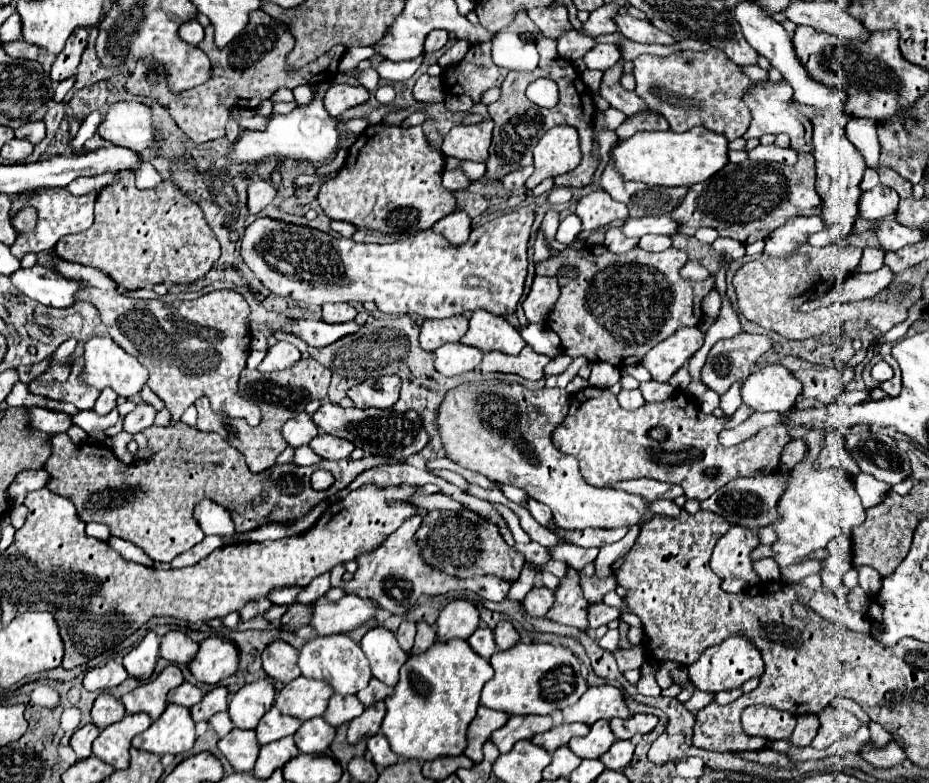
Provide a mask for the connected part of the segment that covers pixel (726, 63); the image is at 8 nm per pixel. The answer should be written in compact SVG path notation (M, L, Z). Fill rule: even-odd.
M712 48L708 52L674 52L670 56L642 54L634 60L636 94L656 112L660 112L674 132L686 132L694 126L704 126L708 130L726 134L734 140L746 132L750 124L750 110L742 102L742 90L750 86L748 76L722 54L722 50Z

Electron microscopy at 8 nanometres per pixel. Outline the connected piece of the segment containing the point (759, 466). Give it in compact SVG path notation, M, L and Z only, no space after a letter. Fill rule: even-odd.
M588 386L572 396L566 418L552 432L552 442L560 452L578 460L582 478L592 486L608 486L630 478L652 478L680 484L686 490L686 498L706 500L738 476L776 472L780 452L790 442L786 426L770 426L726 448L718 442L718 434L730 420L728 416L716 418L714 414L704 414L698 398L682 390L676 390L676 396L666 402L646 402L638 410L624 410L616 394L608 388ZM654 426L664 426L668 438L662 442L652 440L648 432ZM708 468L714 468L716 474L708 476Z

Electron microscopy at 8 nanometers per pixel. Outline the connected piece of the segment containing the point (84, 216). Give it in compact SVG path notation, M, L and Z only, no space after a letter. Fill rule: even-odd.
M50 188L50 190L40 190L40 192L36 192L34 196L30 196L30 198L24 202L18 201L16 204L12 204L10 209L11 222L14 214L26 204L34 206L38 212L38 218L40 218L40 220L38 220L38 226L36 226L30 234L20 232L20 234L16 236L16 242L14 242L14 246L12 246L12 254L14 254L16 258L22 258L22 256L26 256L26 254L30 254L30 252L50 250L62 236L66 236L66 234L76 234L76 232L84 232L84 230L86 230L88 226L92 226L92 222L94 222L94 198L96 198L96 192L90 192L90 194L86 194L86 196L72 196L70 192L66 192L66 190L62 190L62 188Z

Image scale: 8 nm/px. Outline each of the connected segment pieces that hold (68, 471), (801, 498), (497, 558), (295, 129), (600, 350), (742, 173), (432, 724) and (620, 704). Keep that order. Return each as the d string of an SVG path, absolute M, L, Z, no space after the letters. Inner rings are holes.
M170 420L168 426L150 426L150 428L142 430L142 434L148 438L148 450L152 452L152 456L134 460L130 464L122 462L112 452L112 448L108 448L106 444L92 444L92 442L74 444L68 438L68 434L56 434L50 438L52 454L46 460L44 470L50 474L46 488L60 494L60 496L70 498L78 510L78 516L84 522L106 524L110 528L112 536L118 536L122 540L128 540L128 542L140 546L156 562L170 562L176 554L190 550L192 546L196 546L204 538L202 528L194 518L194 508L196 508L196 504L200 504L206 498L224 506L236 524L236 532L244 532L244 530L254 530L254 528L262 526L264 522L296 520L296 518L304 516L306 512L310 512L310 508L316 506L318 502L322 502L322 500L334 496L338 490L346 488L360 472L380 466L384 462L390 462L380 456L366 456L362 460L352 460L352 458L324 460L324 462L320 462L320 468L332 472L334 484L326 490L314 490L310 486L310 476L316 470L314 466L276 464L276 466L272 466L272 470L252 474L248 470L248 464L246 464L242 452L232 448L218 434L208 434L204 430L196 430L188 424L184 424L182 420L178 420L178 422Z
M824 434L820 442L808 442L806 458L786 474L786 490L778 500L778 520L772 524L772 530L778 534L778 540L772 544L774 560L780 570L800 564L818 548L826 548L832 538L838 534L850 534L850 530L866 520L866 510L860 496L854 490L852 478L840 468L818 468L818 456L824 444Z
M452 510L428 512L422 520L420 530L416 532L416 544L422 554L422 560L428 566L438 568L440 572L456 578L494 574L498 578L514 582L518 580L522 566L526 564L524 556L504 542L498 526L478 516L476 512L452 512Z
M322 82L316 88L316 94L310 104L296 106L290 114L268 114L264 130L244 130L228 150L228 162L232 164L258 164L266 158L292 158L292 160L310 160L310 162L324 162L336 156L336 152L348 150L356 136L342 132L342 122L330 116L324 108L324 94L332 86L332 82Z
M586 246L584 250L564 250L558 254L552 254L550 258L536 264L536 274L542 276L554 276L560 284L560 298L550 312L546 324L550 330L554 330L562 340L564 354L578 358L586 356L592 362L608 362L616 368L624 368L628 364L638 364L640 358L658 342L674 334L674 330L682 326L696 326L702 316L700 302L702 298L712 290L714 276L706 280L684 280L680 276L680 268L686 264L688 252L678 248L668 248L664 252L646 252L642 248L632 248L626 254L614 254L606 250L604 246ZM564 264L572 264L578 268L578 276L562 278L558 276L558 268Z
M800 154L794 166L780 166L774 162L752 162L742 164L728 162L714 178L690 186L688 194L670 212L670 218L678 222L678 234L694 236L702 226L718 230L720 236L734 238L742 244L764 240L772 230L786 224L794 216L820 216L822 198L814 188L816 170L814 156Z
M466 640L434 642L424 654L412 654L400 670L400 680L394 686L394 694L386 698L382 734L388 738L390 748L406 760L434 760L438 756L462 754L466 748L466 728L476 716L476 708L480 706L480 692L488 680L492 680L490 662L476 654Z
M592 686L582 698L562 710L564 722L586 722L594 724L596 720L612 720L612 718L628 718L630 710L624 702L624 694L616 686Z

